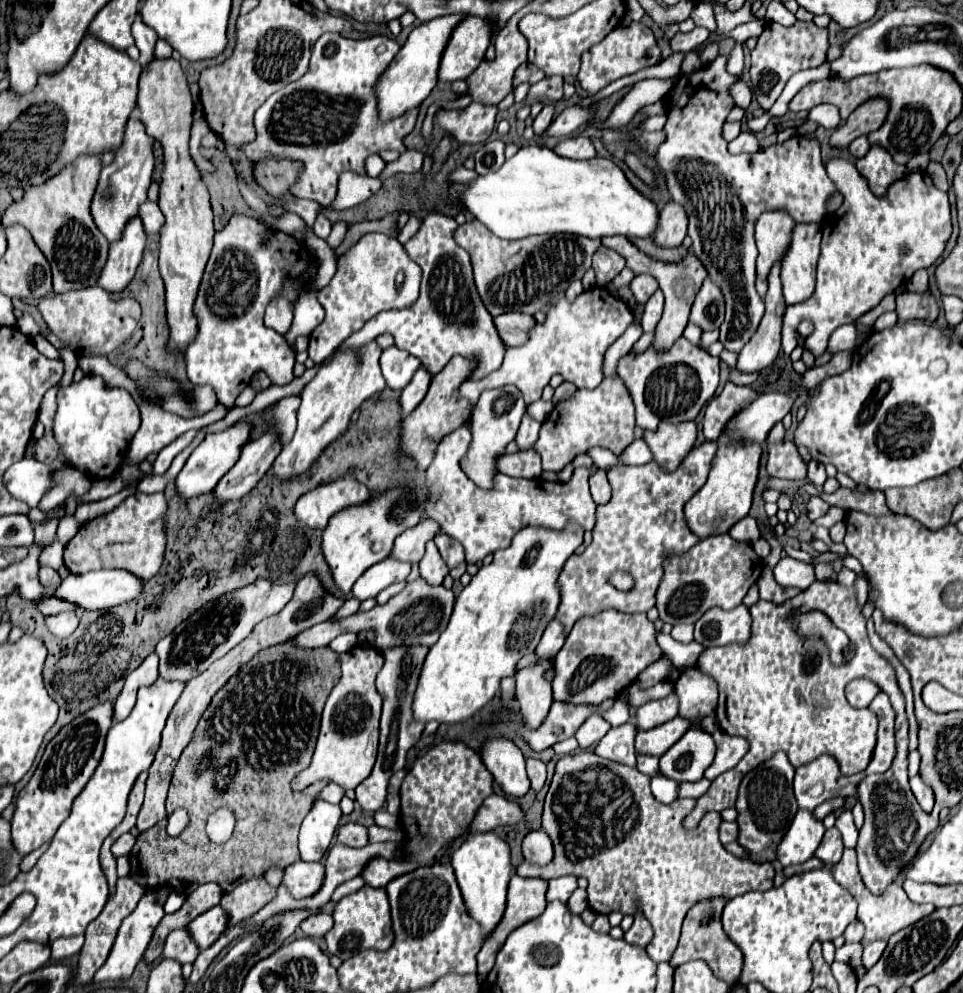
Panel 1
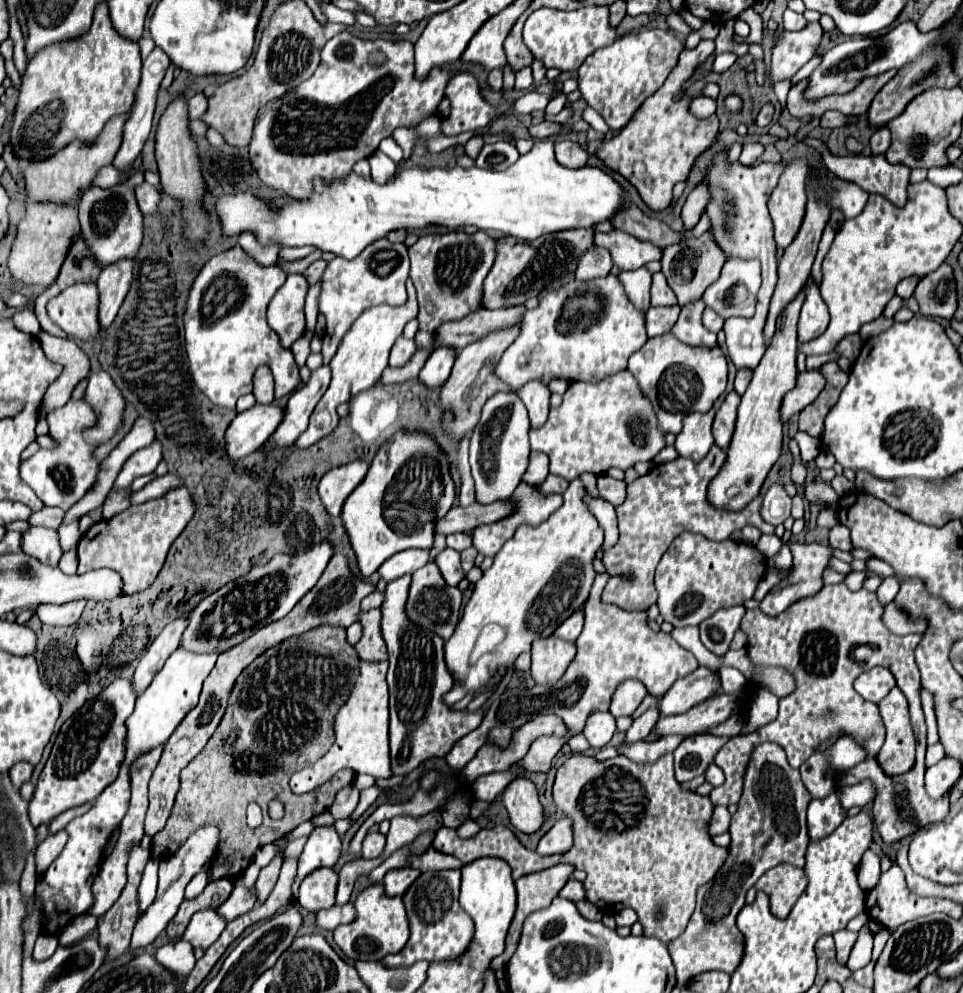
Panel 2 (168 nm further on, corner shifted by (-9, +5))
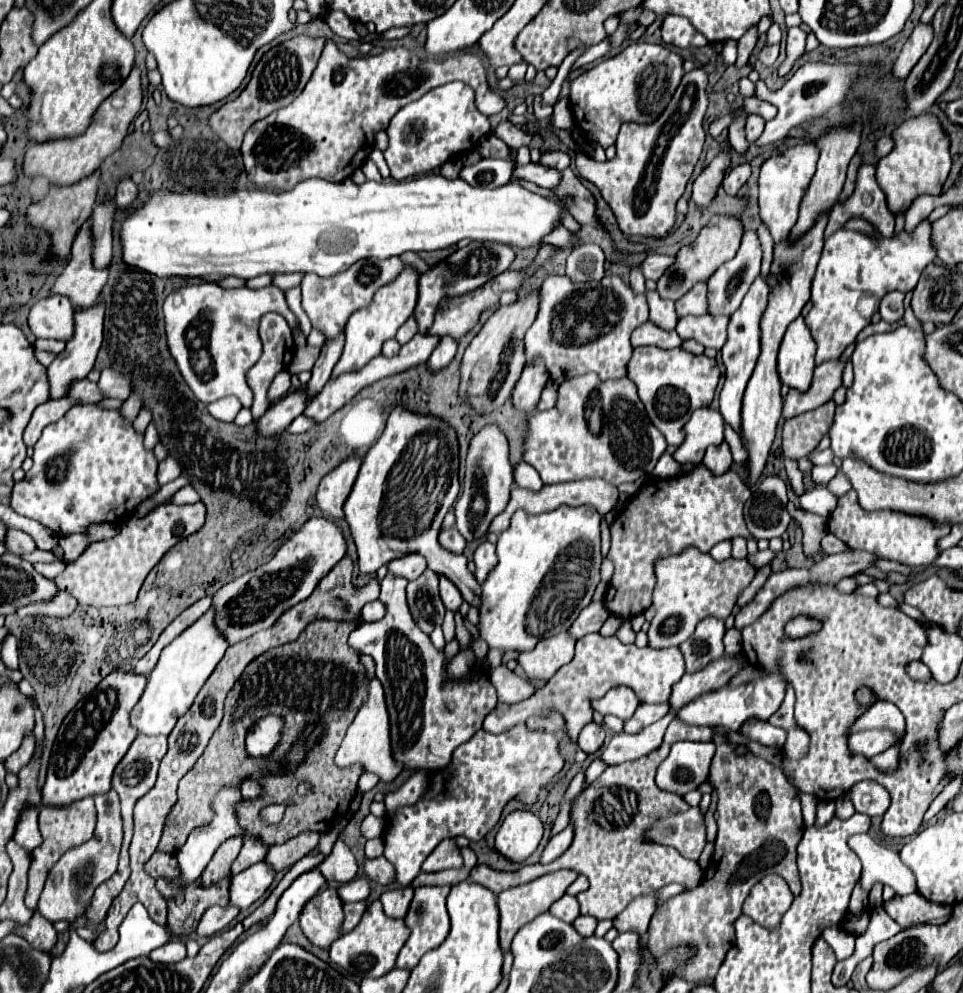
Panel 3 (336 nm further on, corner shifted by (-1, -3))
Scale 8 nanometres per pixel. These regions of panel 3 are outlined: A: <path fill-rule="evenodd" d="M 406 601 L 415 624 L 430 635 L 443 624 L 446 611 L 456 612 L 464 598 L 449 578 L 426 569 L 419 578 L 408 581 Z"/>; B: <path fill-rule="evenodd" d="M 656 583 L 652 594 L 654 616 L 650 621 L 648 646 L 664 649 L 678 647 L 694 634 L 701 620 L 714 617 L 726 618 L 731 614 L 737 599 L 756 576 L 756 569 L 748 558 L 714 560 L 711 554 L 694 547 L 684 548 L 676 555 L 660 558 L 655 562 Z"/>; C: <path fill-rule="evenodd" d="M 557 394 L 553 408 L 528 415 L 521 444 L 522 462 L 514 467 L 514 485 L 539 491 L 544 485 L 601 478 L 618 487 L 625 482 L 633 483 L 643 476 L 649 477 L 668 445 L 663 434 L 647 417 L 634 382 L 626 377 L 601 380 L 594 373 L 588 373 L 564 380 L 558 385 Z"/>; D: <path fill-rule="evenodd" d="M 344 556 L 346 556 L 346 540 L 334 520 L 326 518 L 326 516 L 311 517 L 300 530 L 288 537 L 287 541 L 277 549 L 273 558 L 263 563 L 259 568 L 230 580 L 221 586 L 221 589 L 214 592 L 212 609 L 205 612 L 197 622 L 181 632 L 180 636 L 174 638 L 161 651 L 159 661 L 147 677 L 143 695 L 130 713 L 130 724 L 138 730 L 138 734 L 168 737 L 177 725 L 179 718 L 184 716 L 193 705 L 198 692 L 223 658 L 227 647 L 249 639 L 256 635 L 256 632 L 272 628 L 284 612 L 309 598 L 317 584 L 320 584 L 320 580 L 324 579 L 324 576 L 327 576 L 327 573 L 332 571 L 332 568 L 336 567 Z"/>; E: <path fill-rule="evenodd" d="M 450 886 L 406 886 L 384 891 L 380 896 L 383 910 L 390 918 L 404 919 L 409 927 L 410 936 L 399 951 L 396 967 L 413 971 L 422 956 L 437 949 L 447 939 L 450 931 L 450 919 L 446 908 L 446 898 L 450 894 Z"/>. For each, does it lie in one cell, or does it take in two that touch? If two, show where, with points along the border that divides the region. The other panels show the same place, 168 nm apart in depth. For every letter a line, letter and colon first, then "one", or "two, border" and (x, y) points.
A: two, border (439, 576), (437, 585), (439, 597), (446, 610)
B: one
C: two, border (522, 461), (524, 460), (534, 467), (544, 484)
D: two, border (212, 609), (212, 623), (230, 644)
E: two, border (414, 888), (406, 913), (403, 916), (404, 918)

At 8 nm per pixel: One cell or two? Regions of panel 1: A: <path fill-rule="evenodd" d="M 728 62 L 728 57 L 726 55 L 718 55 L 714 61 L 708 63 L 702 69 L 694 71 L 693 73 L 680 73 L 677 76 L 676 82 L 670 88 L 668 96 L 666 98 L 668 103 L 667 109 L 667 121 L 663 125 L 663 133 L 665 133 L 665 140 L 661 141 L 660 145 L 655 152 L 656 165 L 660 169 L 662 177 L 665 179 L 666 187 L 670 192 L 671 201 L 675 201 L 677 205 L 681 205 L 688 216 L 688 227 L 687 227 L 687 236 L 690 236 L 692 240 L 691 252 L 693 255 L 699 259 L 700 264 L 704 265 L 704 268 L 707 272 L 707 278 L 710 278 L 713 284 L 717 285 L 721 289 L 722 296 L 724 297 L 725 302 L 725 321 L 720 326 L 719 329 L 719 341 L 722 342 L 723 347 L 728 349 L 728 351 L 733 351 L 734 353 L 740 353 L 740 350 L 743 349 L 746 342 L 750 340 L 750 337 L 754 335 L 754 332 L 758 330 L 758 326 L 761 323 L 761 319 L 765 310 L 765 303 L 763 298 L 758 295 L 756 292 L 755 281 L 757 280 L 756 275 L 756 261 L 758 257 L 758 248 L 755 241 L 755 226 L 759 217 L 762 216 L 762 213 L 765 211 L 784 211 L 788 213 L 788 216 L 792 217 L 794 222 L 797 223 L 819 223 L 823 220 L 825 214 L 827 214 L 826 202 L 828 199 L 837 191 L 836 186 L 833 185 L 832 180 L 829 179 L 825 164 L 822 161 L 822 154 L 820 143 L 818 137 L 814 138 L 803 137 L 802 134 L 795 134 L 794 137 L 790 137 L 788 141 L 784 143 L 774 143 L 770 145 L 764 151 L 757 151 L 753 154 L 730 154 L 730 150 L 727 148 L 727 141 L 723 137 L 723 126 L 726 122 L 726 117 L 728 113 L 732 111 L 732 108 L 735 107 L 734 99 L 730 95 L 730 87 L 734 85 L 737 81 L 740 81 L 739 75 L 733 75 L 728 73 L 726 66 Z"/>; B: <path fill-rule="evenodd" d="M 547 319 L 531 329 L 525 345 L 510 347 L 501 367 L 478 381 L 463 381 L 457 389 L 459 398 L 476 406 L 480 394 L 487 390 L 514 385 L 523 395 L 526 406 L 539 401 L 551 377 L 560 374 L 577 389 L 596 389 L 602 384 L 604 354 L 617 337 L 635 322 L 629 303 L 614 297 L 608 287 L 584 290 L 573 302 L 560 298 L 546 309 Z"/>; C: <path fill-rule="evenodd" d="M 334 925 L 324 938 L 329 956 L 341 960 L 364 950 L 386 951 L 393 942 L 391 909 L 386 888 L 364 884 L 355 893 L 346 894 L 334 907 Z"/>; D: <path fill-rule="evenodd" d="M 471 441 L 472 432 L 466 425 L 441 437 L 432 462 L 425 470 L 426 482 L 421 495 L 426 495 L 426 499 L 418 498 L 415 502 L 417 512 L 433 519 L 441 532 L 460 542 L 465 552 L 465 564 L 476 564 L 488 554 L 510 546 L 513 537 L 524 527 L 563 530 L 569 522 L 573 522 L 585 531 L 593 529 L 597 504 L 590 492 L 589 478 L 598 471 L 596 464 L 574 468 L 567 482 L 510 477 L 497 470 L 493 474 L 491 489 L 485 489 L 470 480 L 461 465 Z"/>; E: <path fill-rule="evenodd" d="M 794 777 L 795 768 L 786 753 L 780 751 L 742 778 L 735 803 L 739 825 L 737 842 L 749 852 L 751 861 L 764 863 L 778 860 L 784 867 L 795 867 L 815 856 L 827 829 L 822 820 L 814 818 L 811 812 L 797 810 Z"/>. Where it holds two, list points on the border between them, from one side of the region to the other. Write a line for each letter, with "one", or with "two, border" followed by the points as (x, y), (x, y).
A: one
B: one
C: one
D: one
E: two, border (797, 810), (789, 827), (776, 844), (774, 850), (776, 859)

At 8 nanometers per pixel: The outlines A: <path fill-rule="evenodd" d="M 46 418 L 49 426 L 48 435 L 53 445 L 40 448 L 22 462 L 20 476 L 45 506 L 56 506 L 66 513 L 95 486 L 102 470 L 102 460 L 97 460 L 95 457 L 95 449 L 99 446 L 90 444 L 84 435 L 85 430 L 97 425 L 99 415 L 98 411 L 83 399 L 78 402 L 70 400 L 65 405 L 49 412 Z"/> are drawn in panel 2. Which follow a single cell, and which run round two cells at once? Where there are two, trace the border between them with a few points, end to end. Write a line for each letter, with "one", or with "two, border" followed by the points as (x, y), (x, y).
A: one

